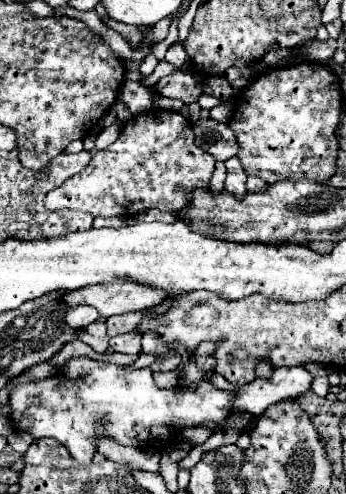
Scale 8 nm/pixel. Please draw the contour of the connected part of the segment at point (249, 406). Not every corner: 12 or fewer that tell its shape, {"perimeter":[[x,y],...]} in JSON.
{"perimeter":[[304,366],[276,368],[272,380],[240,388],[214,374],[236,392],[234,414],[260,416],[270,404],[308,392]]}

